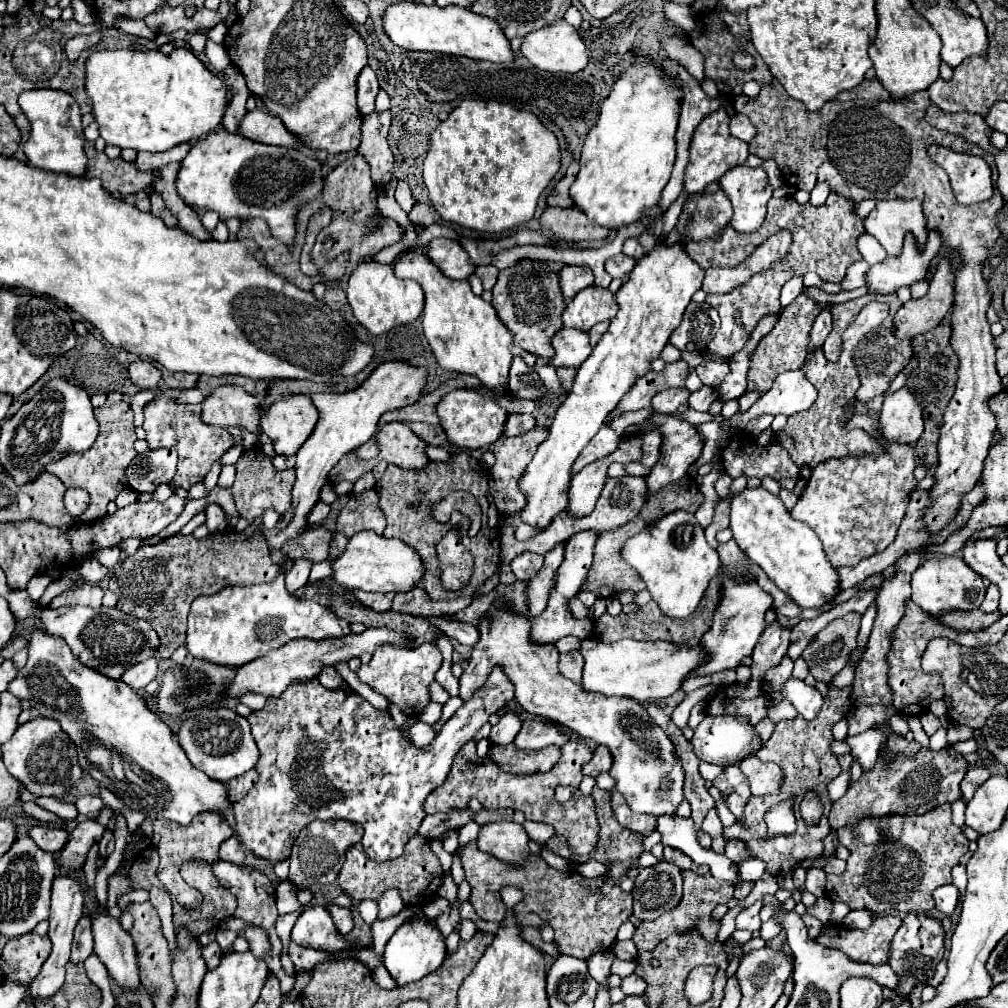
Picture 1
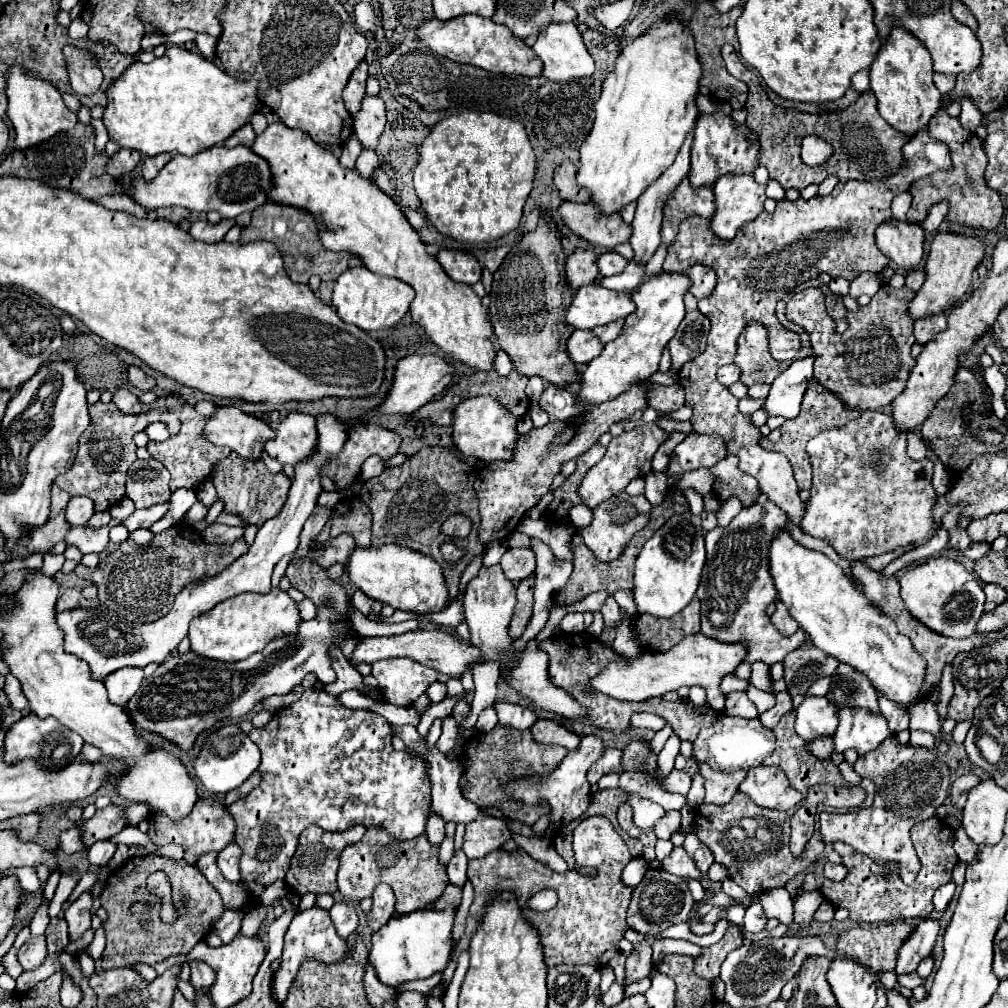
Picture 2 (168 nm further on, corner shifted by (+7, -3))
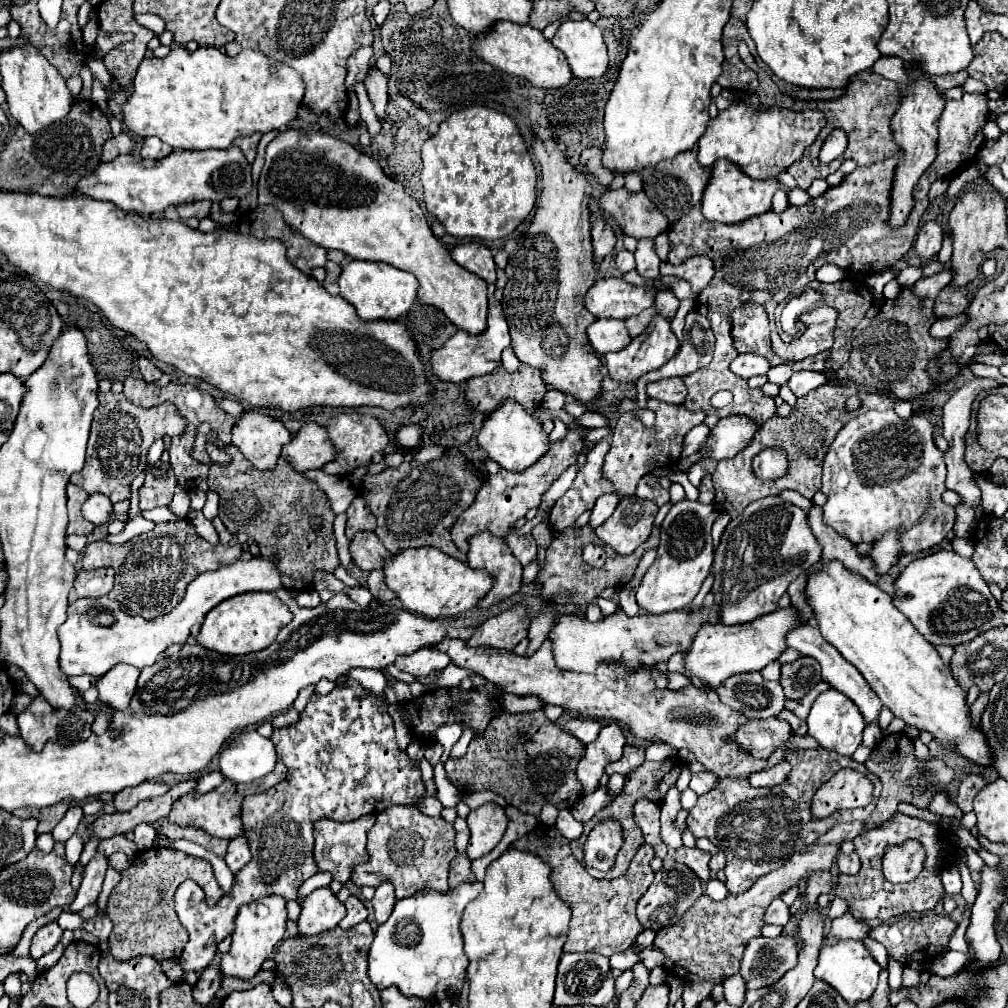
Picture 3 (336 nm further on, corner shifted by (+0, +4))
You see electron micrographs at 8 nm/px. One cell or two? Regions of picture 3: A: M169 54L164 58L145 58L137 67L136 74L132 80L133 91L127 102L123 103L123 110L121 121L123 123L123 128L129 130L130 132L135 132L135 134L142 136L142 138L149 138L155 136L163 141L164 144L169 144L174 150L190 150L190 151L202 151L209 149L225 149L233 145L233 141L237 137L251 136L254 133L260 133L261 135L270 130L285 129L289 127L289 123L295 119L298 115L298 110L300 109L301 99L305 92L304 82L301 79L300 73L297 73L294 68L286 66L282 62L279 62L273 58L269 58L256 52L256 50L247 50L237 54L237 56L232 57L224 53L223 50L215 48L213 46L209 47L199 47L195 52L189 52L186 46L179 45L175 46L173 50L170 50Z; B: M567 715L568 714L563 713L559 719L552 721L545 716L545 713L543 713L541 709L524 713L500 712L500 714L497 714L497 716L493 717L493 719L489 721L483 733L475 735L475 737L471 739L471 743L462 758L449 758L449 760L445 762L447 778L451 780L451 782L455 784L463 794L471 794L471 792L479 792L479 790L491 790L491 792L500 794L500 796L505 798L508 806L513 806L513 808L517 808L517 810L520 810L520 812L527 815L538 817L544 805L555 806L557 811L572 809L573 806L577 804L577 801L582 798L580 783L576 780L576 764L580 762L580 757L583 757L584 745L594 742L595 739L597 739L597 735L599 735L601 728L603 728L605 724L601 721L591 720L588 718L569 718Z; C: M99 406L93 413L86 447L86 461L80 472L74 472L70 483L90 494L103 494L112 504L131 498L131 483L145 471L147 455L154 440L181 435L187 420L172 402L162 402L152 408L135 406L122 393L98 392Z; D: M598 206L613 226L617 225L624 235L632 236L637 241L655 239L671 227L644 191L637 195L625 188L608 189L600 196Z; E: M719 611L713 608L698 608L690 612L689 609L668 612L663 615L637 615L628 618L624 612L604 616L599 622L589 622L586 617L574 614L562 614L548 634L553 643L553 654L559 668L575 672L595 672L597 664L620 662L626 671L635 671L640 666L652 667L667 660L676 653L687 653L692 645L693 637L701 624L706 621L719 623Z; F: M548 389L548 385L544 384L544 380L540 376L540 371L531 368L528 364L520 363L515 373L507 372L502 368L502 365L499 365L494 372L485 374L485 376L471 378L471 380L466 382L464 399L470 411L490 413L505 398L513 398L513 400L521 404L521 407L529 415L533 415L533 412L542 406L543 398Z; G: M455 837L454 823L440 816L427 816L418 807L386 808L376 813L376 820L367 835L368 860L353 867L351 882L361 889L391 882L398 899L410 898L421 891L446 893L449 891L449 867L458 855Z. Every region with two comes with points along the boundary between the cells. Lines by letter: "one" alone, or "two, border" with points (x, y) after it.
A: one
B: two, border (554, 721), (561, 729), (571, 733), (584, 744)
C: one
D: one
E: one
F: one
G: one

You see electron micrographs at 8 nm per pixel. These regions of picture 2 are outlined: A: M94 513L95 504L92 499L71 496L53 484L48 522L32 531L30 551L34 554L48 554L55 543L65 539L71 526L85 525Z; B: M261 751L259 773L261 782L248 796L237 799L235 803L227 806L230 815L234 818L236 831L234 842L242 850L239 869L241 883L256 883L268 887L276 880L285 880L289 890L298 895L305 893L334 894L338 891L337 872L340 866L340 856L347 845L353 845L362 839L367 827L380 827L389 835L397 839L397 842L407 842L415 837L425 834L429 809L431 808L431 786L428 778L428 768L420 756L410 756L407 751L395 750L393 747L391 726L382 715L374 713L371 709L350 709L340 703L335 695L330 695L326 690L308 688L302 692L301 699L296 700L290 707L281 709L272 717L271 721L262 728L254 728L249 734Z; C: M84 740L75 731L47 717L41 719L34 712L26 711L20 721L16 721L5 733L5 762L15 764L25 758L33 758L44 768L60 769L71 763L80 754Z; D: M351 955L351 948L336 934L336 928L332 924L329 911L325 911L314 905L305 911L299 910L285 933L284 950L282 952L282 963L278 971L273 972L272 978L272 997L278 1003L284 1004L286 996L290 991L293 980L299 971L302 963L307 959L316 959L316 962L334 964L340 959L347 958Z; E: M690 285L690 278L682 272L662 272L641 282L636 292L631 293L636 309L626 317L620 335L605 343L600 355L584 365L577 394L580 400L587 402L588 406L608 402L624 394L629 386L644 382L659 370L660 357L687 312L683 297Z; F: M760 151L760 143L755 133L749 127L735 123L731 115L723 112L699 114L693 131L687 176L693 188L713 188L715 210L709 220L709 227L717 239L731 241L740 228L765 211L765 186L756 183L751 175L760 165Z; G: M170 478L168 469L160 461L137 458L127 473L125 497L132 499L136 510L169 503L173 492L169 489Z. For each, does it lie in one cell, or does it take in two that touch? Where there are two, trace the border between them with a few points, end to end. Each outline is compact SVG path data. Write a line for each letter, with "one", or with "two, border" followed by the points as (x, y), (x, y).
A: two, border (72, 496), (64, 511), (65, 520), (71, 525)
B: two, border (366, 828), (358, 823), (343, 830), (331, 831), (311, 824), (298, 837), (285, 879)
C: one
D: one
E: one
F: two, border (750, 174), (722, 174), (713, 183), (713, 187)
G: one

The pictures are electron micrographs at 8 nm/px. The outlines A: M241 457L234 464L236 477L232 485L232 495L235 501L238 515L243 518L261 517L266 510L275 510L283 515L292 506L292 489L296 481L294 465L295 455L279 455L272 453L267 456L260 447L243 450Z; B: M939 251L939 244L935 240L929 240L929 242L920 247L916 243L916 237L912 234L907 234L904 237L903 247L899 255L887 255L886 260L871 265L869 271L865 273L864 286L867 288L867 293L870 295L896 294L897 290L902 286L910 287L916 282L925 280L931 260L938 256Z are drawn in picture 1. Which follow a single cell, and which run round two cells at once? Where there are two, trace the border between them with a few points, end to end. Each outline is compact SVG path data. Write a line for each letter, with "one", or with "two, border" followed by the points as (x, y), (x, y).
A: two, border (271, 457), (270, 462), (276, 469), (293, 469)
B: one

